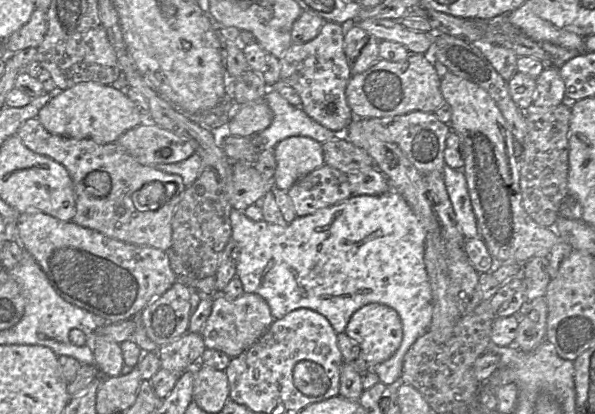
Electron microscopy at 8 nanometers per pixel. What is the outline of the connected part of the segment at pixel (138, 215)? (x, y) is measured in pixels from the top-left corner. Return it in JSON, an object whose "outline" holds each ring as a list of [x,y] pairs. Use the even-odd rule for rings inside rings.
{"outline":[[[37,118],[24,122],[16,136],[32,152],[49,157],[68,171],[74,185],[75,224],[110,238],[136,246],[168,252],[172,247],[172,220],[186,186],[179,175],[168,174],[153,166],[139,164],[118,143],[99,145],[89,139],[73,139],[49,133]],[[153,182],[165,185],[165,204],[155,211],[138,202],[143,186]]]}

